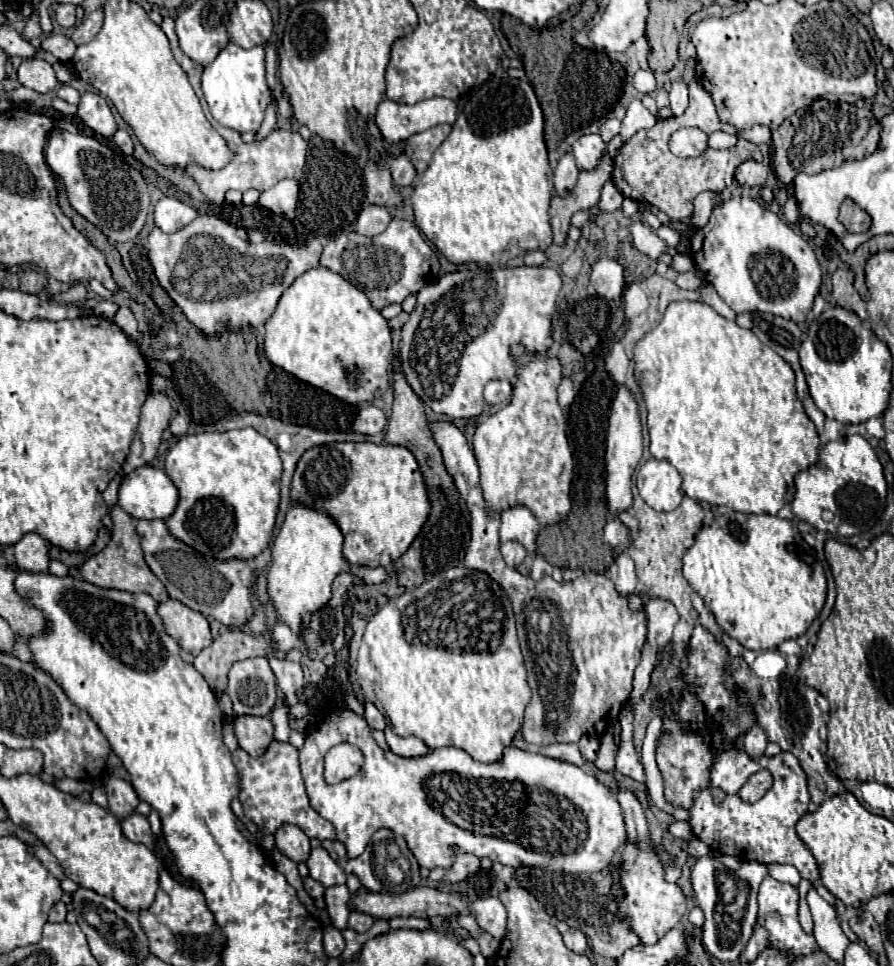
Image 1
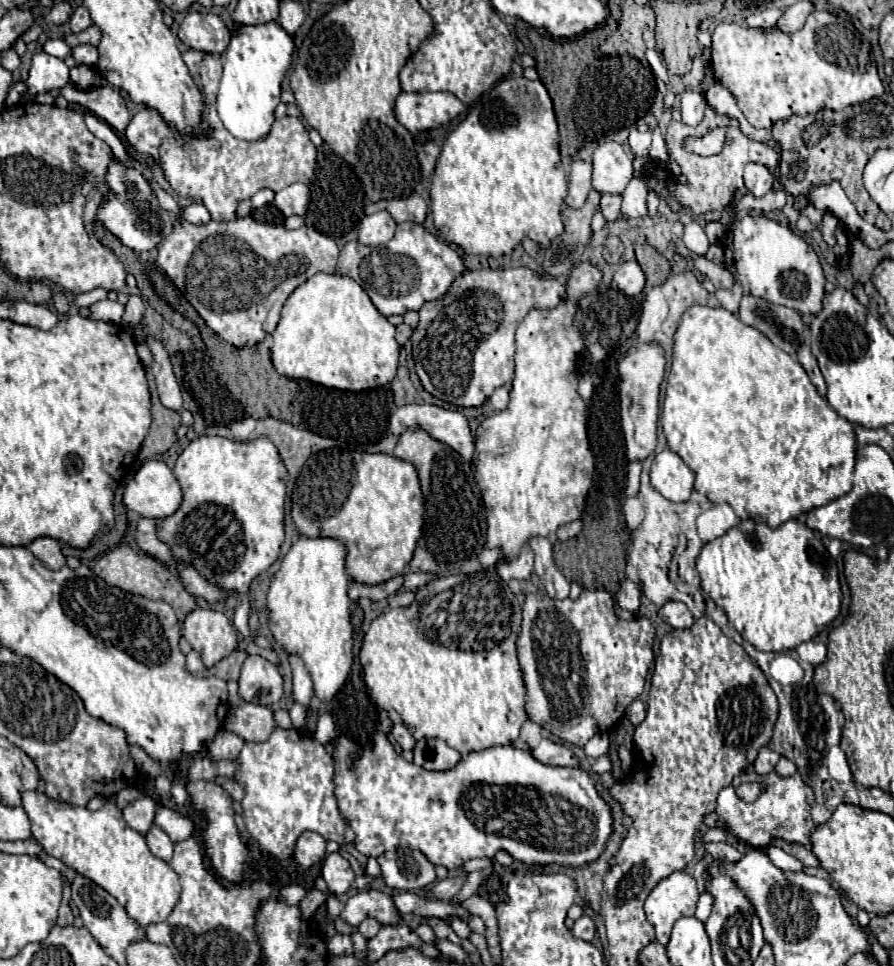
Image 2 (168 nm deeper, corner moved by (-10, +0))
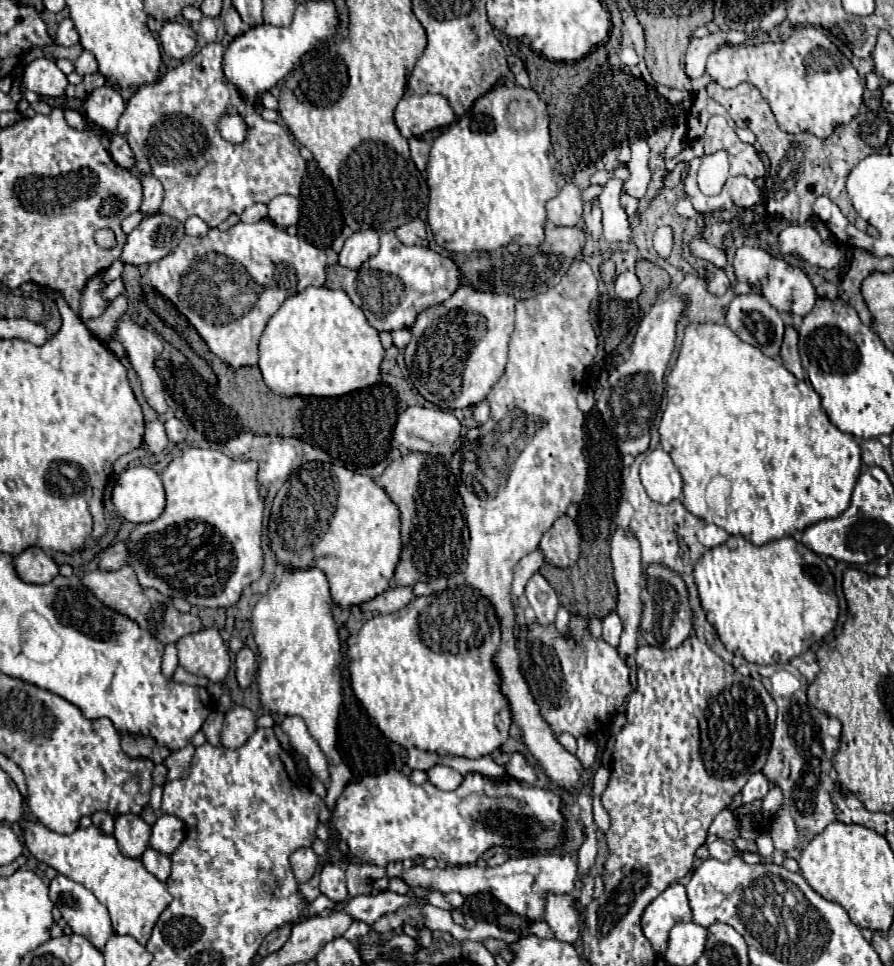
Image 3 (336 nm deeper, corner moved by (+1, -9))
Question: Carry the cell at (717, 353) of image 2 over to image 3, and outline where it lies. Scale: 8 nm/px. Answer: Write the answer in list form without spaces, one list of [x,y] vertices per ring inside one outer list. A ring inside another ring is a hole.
[[[700,323],[700,325],[688,325],[684,329],[684,339],[682,339],[682,347],[680,347],[676,365],[672,367],[670,375],[666,377],[666,395],[668,395],[668,407],[666,407],[666,411],[662,415],[662,421],[660,421],[660,427],[658,427],[660,445],[672,457],[674,465],[678,467],[678,471],[680,471],[680,475],[684,479],[684,505],[696,517],[704,519],[706,523],[716,523],[718,527],[722,527],[730,535],[742,535],[744,539],[752,541],[754,545],[764,545],[768,541],[774,541],[774,539],[786,537],[786,535],[794,535],[796,531],[804,531],[808,525],[814,525],[816,521],[838,517],[848,507],[848,501],[850,501],[856,477],[860,475],[860,469],[862,469],[858,441],[852,435],[842,433],[838,427],[834,427],[830,423],[828,415],[820,407],[818,395],[812,393],[804,381],[796,379],[778,359],[770,359],[760,349],[740,341],[730,331],[728,325]],[[714,475],[724,475],[732,483],[732,491],[730,491],[730,497],[728,497],[728,517],[724,517],[724,519],[714,515],[714,511],[708,507],[708,503],[704,499],[706,483]]]

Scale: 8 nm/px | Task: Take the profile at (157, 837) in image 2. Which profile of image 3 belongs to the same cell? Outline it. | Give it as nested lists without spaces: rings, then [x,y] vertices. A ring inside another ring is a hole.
[[[148,847],[148,849],[144,851],[144,855],[142,855],[142,863],[144,863],[144,867],[146,867],[156,879],[160,879],[162,883],[168,879],[168,875],[170,875],[170,857],[168,857],[168,855],[156,853],[156,849]]]

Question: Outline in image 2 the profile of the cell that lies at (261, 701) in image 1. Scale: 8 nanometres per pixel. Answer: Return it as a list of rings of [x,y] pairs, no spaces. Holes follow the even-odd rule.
[[[247,656],[239,678],[239,696],[253,704],[275,704],[283,696],[283,678],[269,660]]]

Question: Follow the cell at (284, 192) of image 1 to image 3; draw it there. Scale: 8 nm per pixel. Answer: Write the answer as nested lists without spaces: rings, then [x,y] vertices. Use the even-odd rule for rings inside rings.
[[[278,195],[268,203],[268,219],[278,227],[297,225],[300,218],[300,202],[292,195]]]

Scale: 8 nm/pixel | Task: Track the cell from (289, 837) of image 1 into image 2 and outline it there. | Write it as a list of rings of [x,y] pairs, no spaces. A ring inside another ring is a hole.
[[[303,832],[297,840],[293,858],[305,870],[315,866],[315,864],[321,864],[323,858],[325,858],[325,840],[323,840],[323,836],[319,836],[315,832]]]

